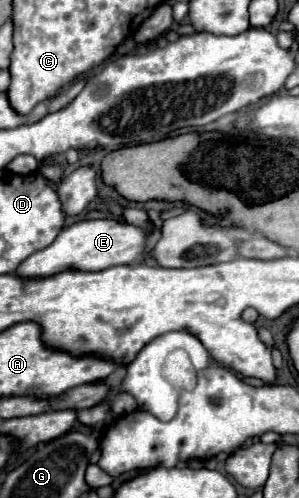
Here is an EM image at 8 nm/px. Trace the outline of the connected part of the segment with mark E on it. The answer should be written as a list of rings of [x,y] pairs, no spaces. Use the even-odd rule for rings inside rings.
[[[96,218],[96,220],[82,220],[72,226],[66,226],[56,242],[46,246],[44,250],[38,250],[30,258],[26,258],[16,274],[22,278],[38,278],[38,276],[52,276],[68,268],[76,270],[104,270],[108,266],[126,264],[134,266],[146,260],[146,256],[152,256],[152,250],[146,250],[146,238],[148,230],[140,230],[140,226],[112,220],[112,218]]]

